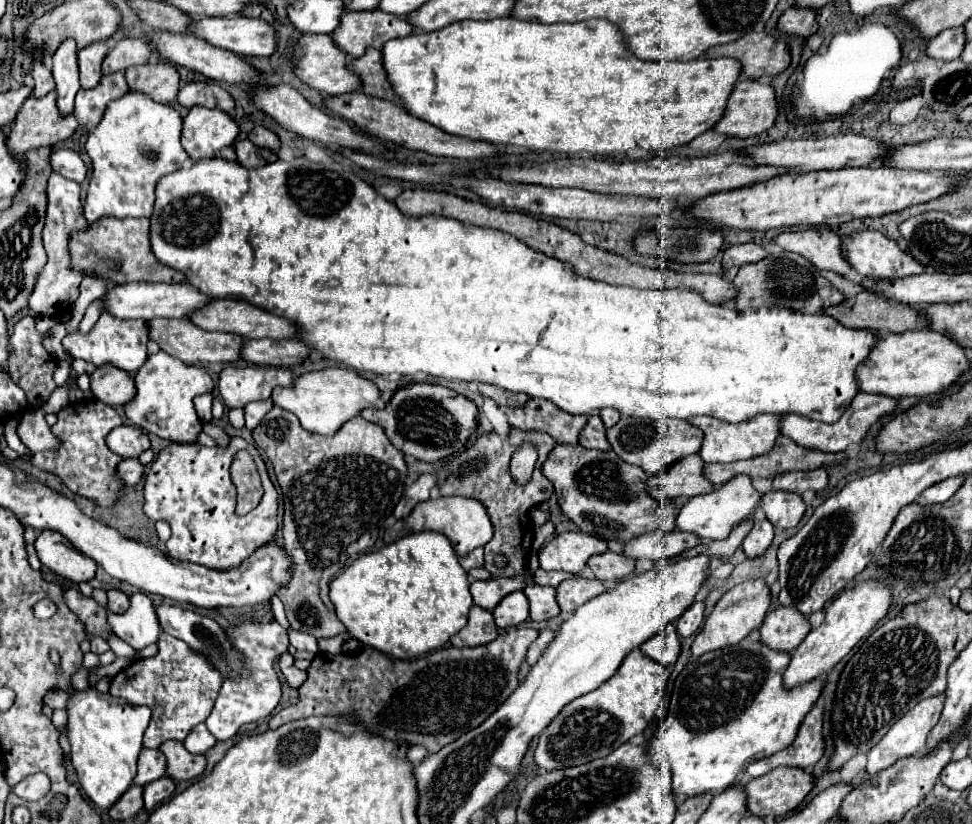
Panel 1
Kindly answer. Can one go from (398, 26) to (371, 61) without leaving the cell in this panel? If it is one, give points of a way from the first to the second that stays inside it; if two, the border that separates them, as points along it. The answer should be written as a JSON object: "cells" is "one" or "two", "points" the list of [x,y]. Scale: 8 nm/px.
{"cells":"two","points":[[350,58],[362,57],[363,53],[366,53],[366,50],[371,47],[381,50]]}

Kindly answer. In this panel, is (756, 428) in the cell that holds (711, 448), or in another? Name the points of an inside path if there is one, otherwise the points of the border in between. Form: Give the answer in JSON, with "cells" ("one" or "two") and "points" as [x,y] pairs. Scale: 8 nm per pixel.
{"cells":"one","points":[[710,449],[717,455],[735,441]]}

